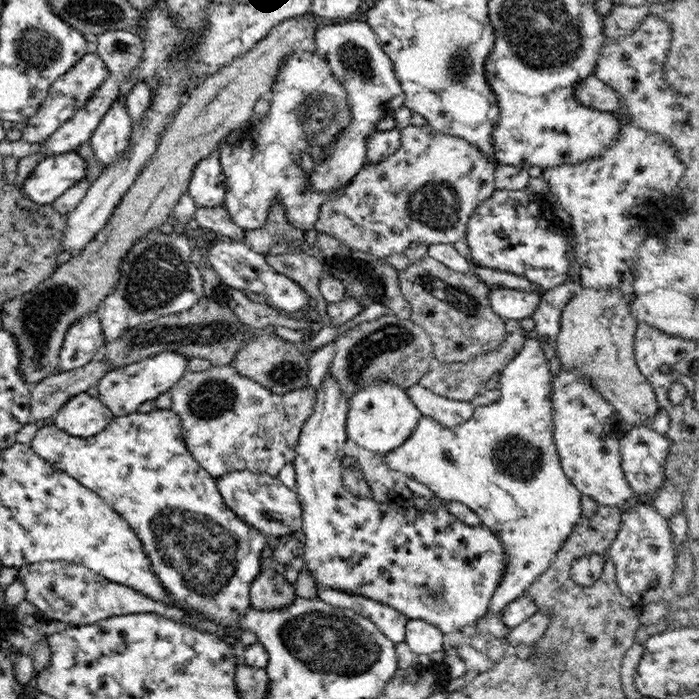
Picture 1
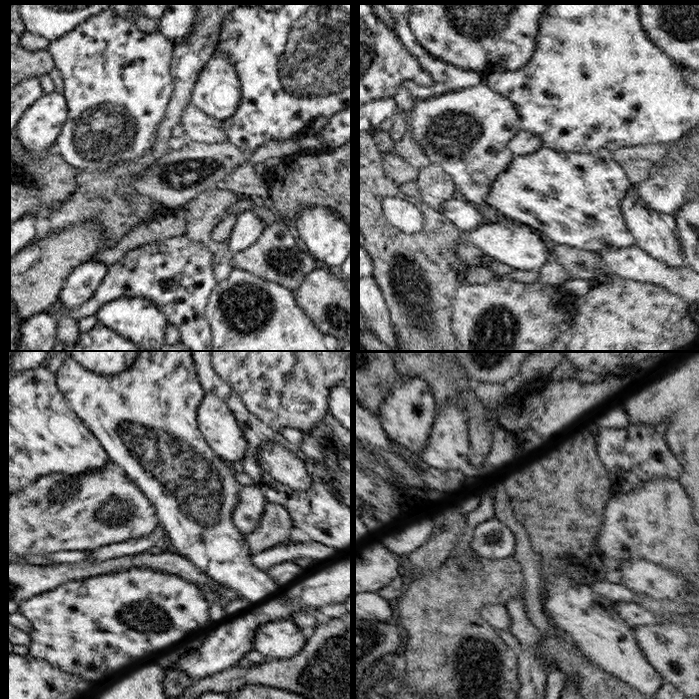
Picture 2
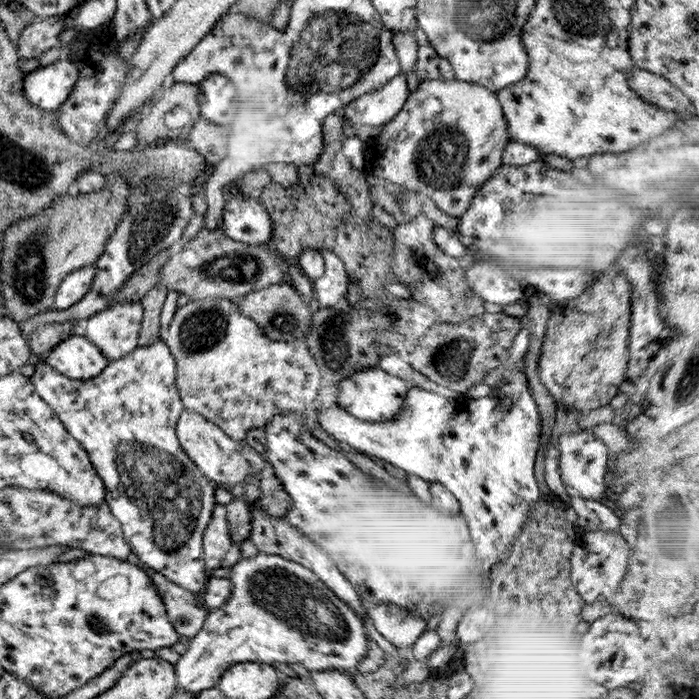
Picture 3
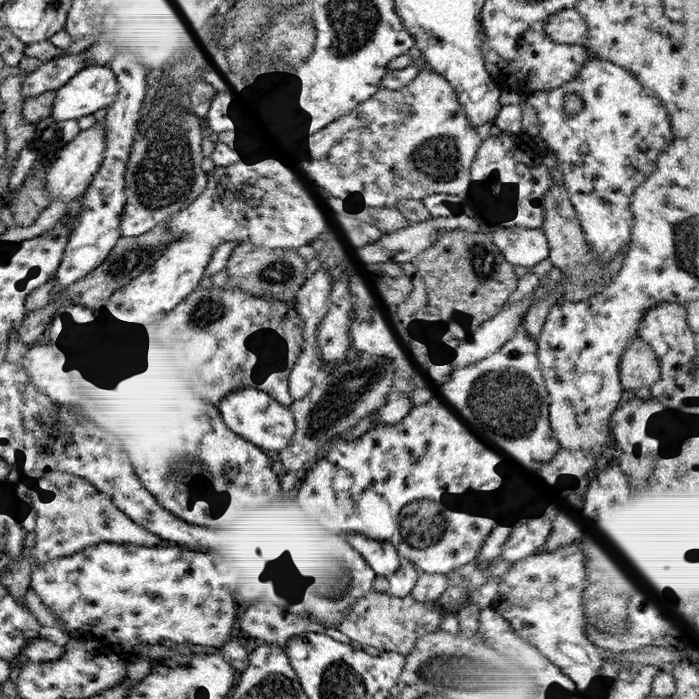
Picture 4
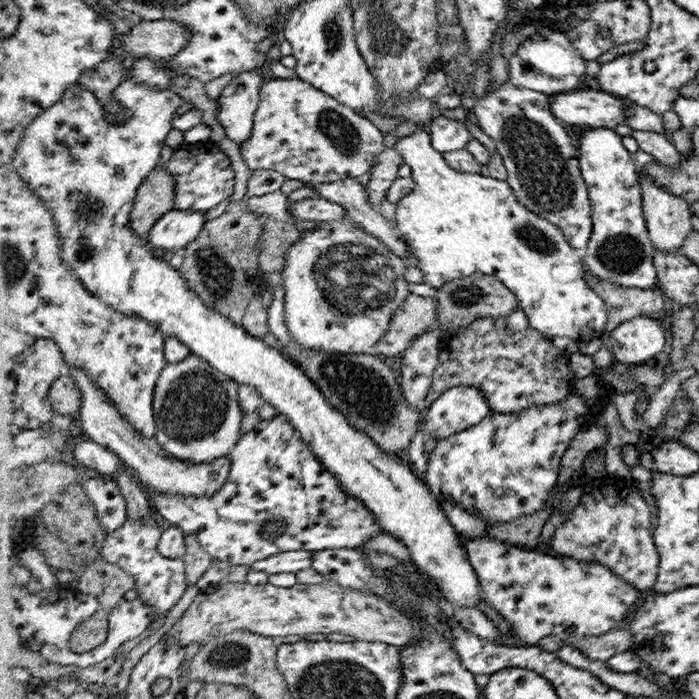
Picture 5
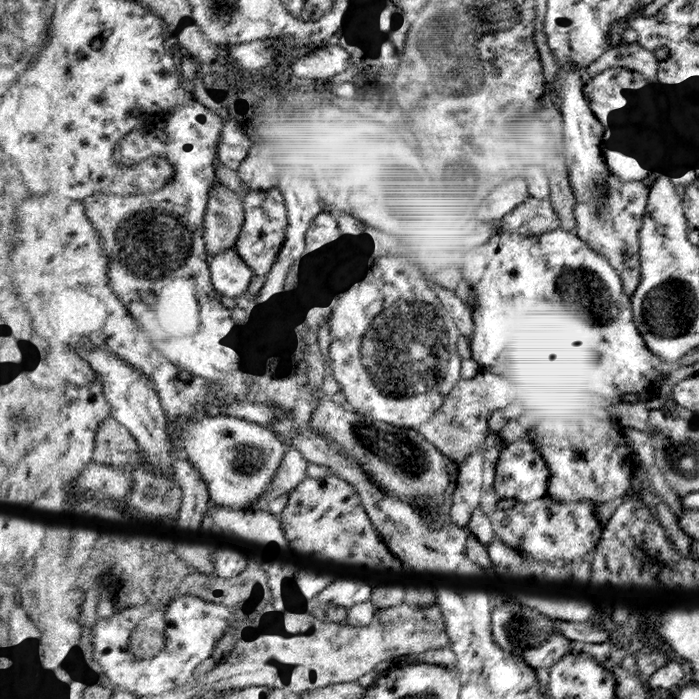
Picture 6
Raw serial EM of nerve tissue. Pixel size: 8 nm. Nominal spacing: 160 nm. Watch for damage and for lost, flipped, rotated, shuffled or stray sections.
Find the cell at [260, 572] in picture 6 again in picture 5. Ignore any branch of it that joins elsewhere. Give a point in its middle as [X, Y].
[112, 585]

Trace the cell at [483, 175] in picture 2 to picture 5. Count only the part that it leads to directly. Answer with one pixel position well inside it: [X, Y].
[310, 138]

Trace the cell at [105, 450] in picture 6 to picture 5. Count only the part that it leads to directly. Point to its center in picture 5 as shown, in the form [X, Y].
[64, 395]

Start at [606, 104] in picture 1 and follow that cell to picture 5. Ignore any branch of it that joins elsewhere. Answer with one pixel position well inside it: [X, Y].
[158, 39]

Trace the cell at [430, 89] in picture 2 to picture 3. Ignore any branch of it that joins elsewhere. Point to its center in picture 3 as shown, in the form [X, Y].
[428, 66]

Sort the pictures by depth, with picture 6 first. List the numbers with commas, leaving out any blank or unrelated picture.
6, 5, 4, 1, 3, 2

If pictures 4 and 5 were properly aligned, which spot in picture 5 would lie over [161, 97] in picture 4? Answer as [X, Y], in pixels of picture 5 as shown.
[539, 111]

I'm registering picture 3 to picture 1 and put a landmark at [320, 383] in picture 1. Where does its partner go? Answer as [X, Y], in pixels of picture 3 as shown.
[299, 337]

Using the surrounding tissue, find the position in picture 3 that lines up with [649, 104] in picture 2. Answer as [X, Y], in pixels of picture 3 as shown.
[636, 122]

